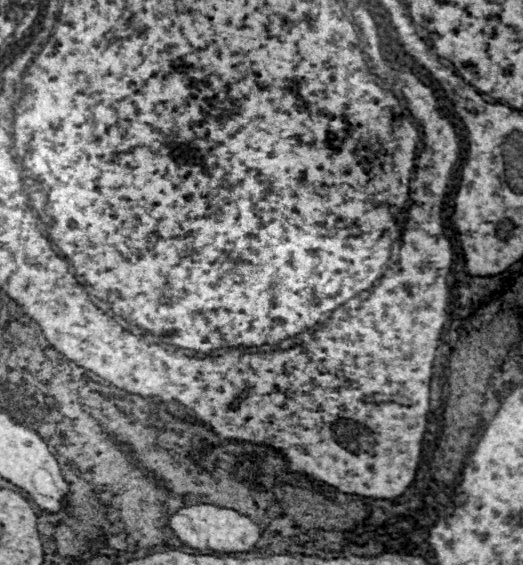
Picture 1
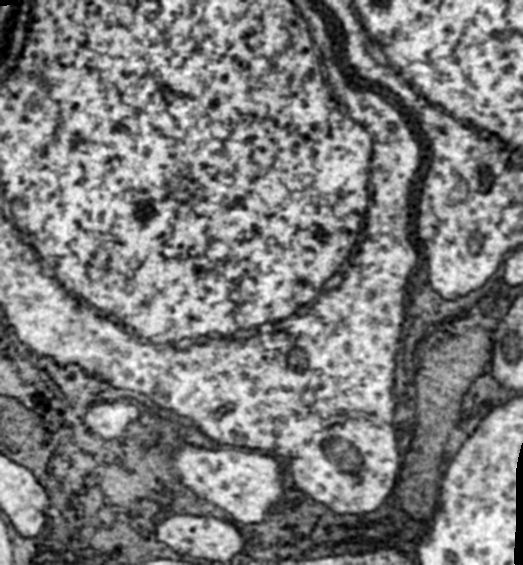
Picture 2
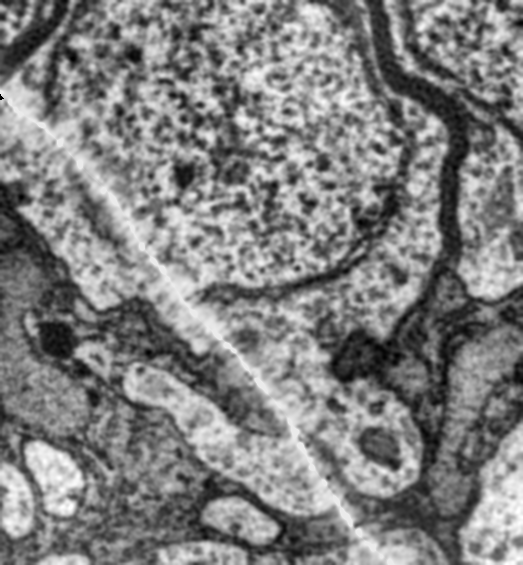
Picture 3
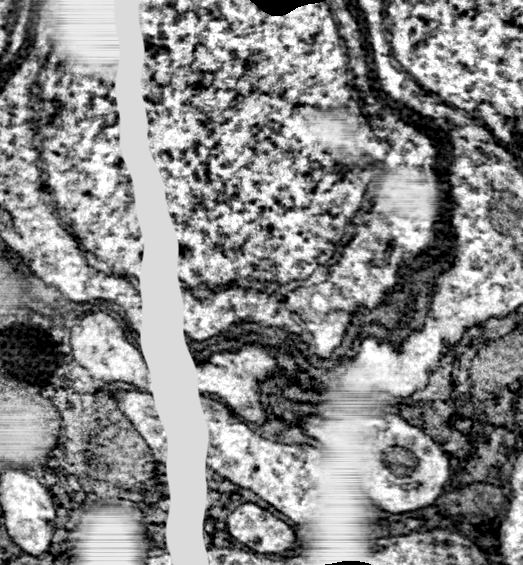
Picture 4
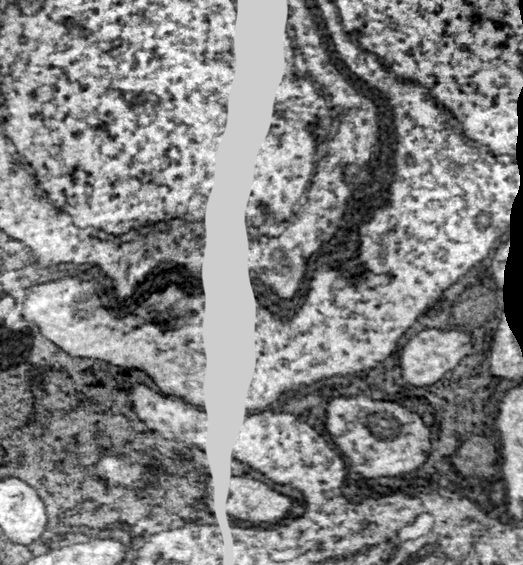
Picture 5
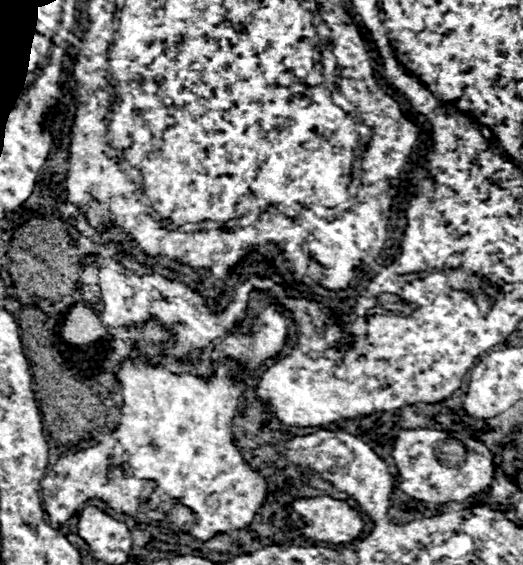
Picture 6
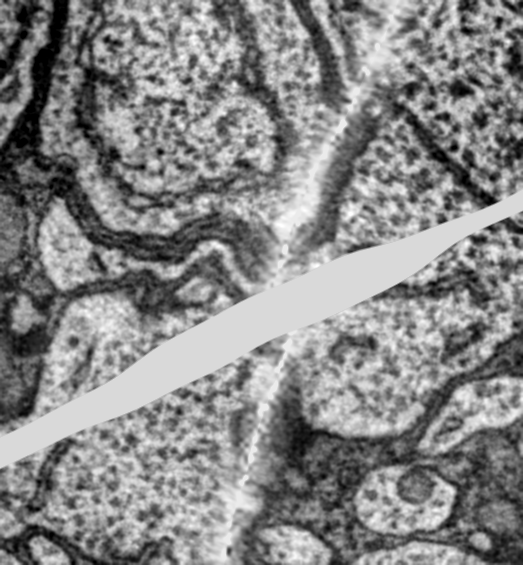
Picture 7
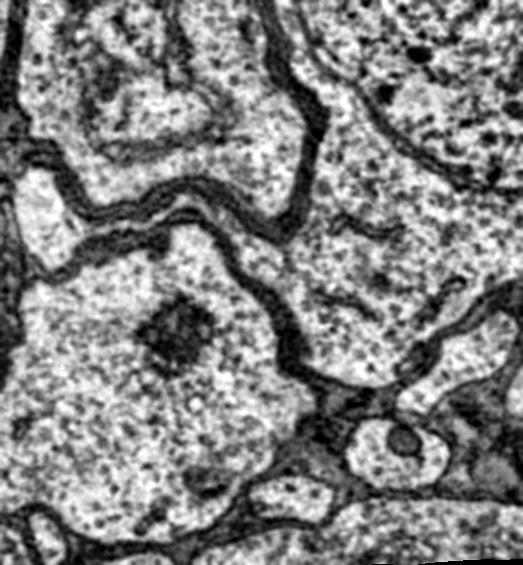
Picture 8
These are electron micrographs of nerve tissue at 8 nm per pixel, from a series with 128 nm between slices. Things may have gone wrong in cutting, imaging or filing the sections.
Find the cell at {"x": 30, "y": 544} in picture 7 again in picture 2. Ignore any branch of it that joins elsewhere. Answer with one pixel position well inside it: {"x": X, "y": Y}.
{"x": 24, "y": 500}

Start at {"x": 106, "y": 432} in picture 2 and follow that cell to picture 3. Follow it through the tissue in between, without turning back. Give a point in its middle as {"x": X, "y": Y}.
{"x": 284, "y": 475}

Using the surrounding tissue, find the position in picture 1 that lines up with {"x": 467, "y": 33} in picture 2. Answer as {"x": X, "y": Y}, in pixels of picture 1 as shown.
{"x": 499, "y": 27}

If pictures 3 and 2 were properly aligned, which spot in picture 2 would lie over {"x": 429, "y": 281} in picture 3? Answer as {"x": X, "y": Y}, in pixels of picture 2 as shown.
{"x": 393, "y": 297}

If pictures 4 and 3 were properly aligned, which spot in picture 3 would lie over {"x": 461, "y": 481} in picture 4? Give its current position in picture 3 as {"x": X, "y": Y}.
{"x": 442, "y": 475}

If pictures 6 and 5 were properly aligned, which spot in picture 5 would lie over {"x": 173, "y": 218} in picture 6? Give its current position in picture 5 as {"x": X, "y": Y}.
{"x": 86, "y": 202}

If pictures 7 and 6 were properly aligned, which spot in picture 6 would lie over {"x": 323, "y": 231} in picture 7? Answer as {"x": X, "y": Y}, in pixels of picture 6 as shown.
{"x": 378, "y": 250}

